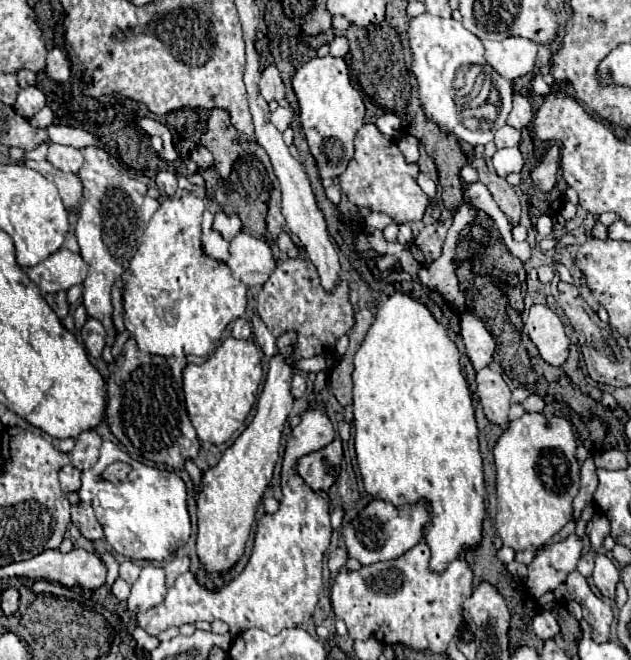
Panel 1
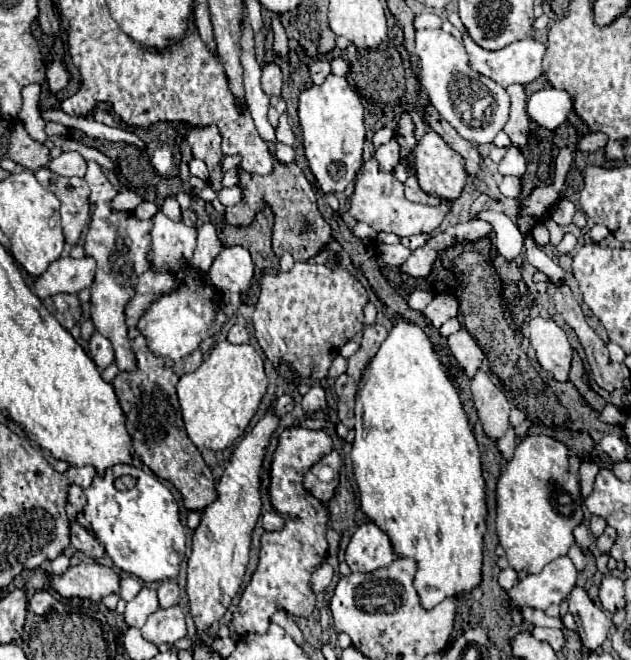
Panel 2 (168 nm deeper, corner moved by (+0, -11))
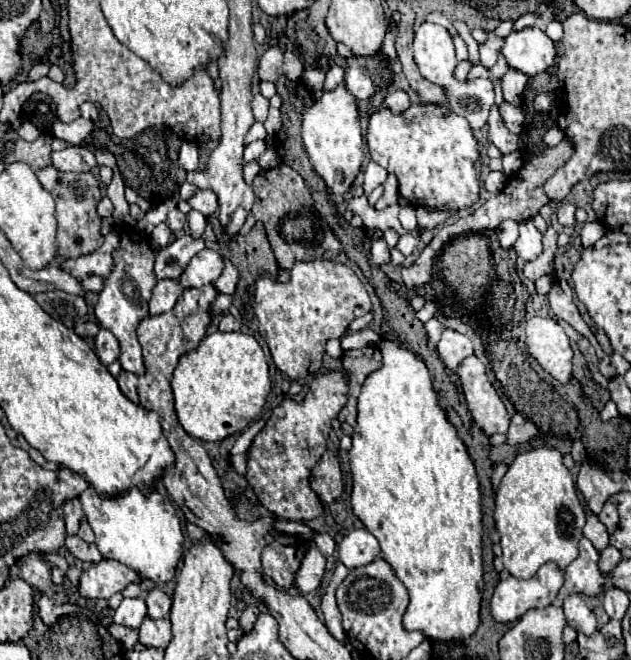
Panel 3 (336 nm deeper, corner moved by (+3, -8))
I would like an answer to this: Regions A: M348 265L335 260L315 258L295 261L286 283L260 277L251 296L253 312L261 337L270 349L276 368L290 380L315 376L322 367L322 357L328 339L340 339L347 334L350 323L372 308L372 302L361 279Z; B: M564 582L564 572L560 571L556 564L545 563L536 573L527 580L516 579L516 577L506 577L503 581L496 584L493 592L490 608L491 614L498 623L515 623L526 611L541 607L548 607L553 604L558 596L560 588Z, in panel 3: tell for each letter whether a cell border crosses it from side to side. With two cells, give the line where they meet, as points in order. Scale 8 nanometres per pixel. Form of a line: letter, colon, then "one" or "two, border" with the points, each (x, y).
A: one
B: one

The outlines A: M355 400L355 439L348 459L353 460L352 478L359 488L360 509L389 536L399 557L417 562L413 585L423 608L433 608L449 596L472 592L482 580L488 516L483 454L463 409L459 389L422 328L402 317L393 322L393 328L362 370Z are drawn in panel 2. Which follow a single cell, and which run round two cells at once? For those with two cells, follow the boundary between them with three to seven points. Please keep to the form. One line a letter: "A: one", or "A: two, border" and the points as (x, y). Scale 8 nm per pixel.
A: one

